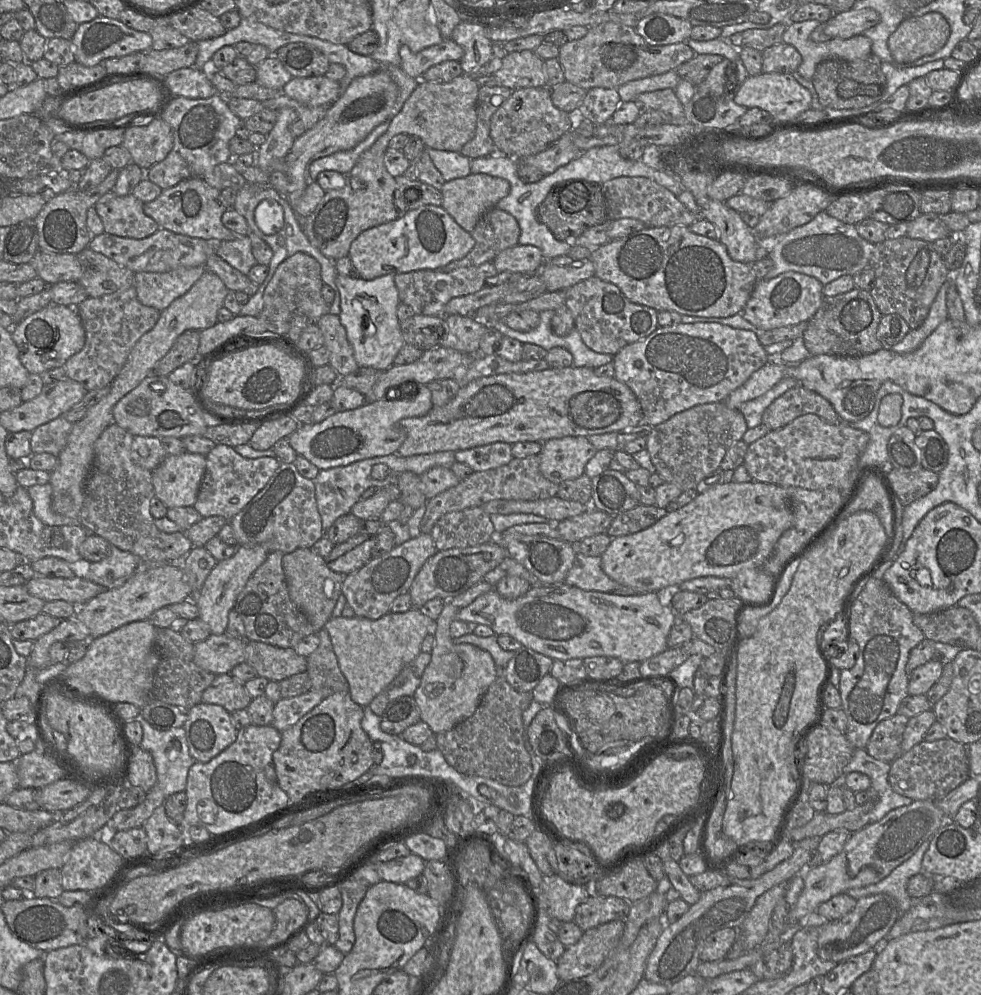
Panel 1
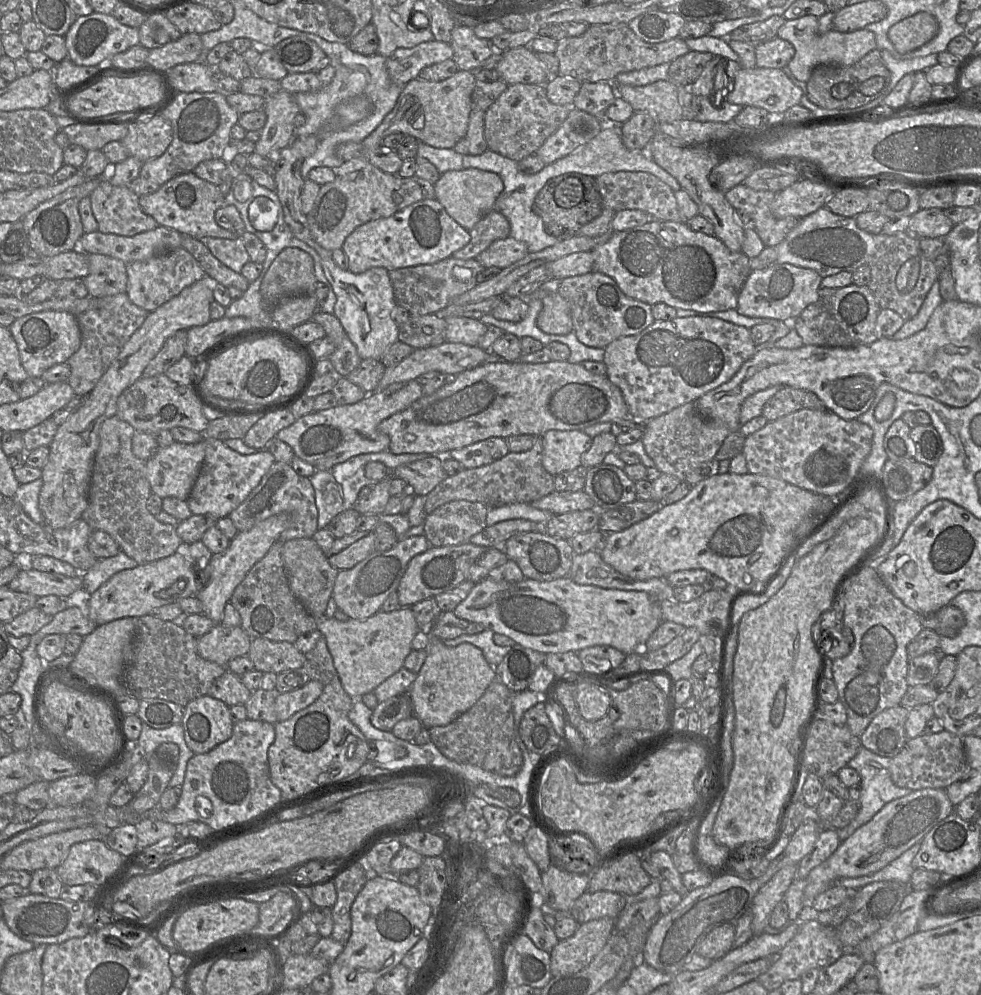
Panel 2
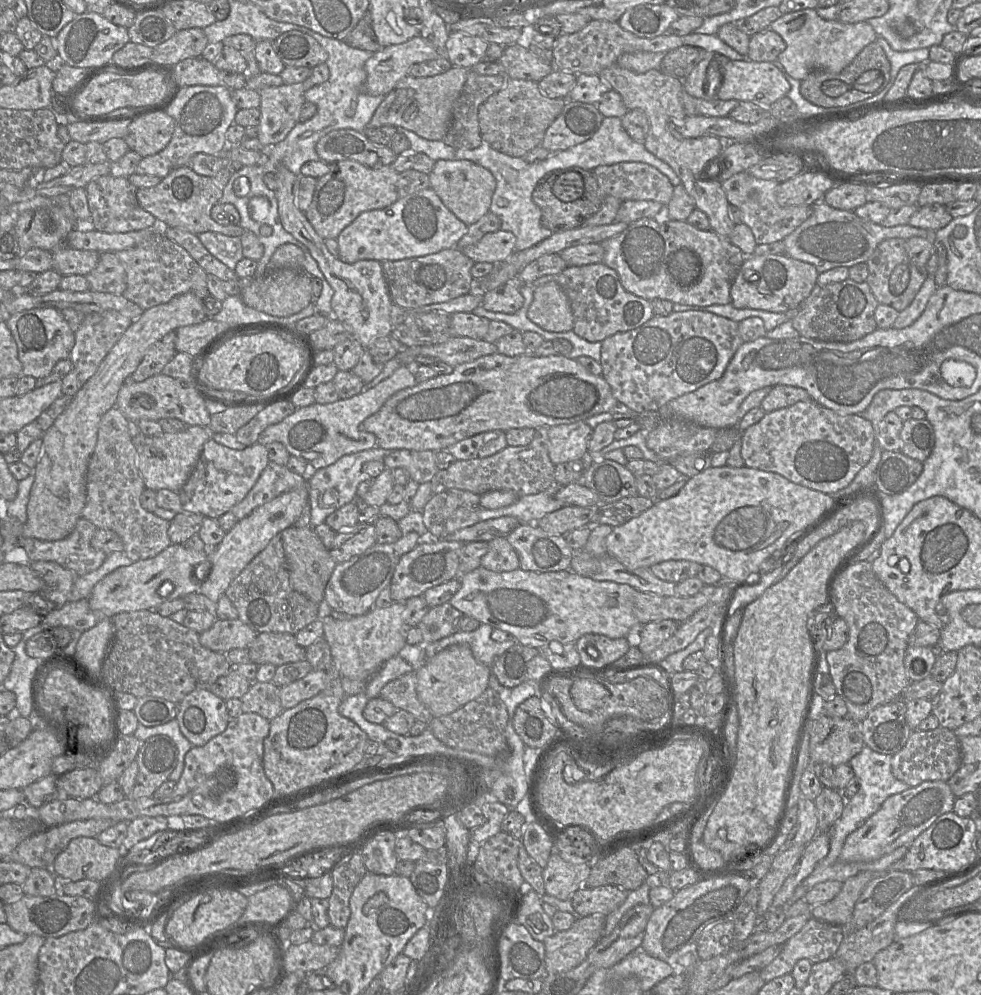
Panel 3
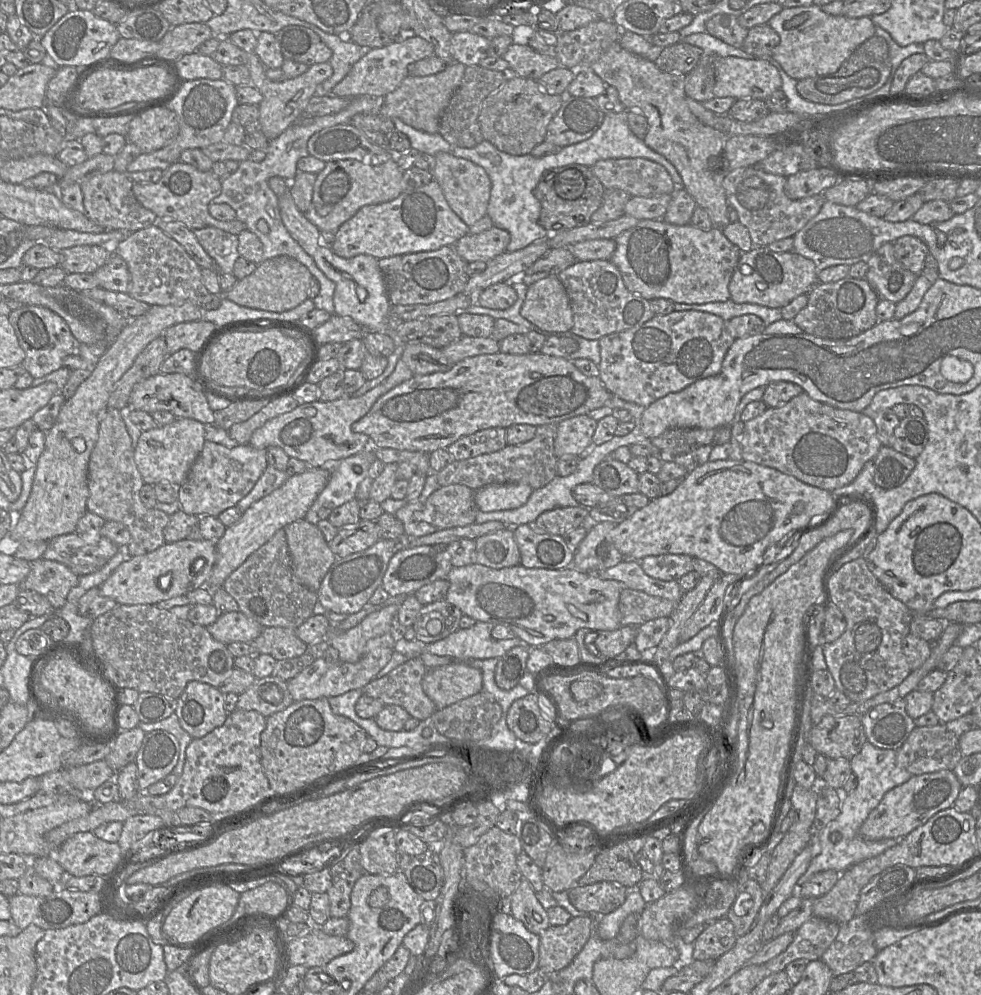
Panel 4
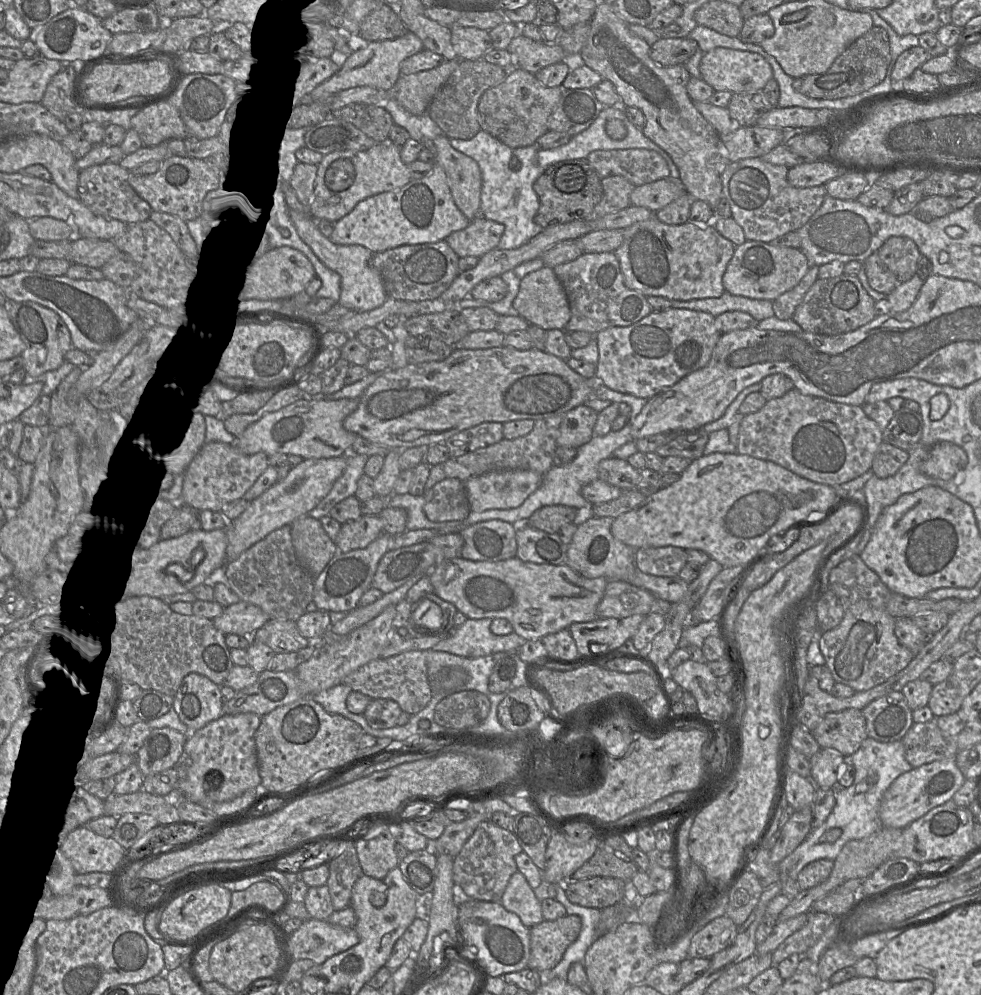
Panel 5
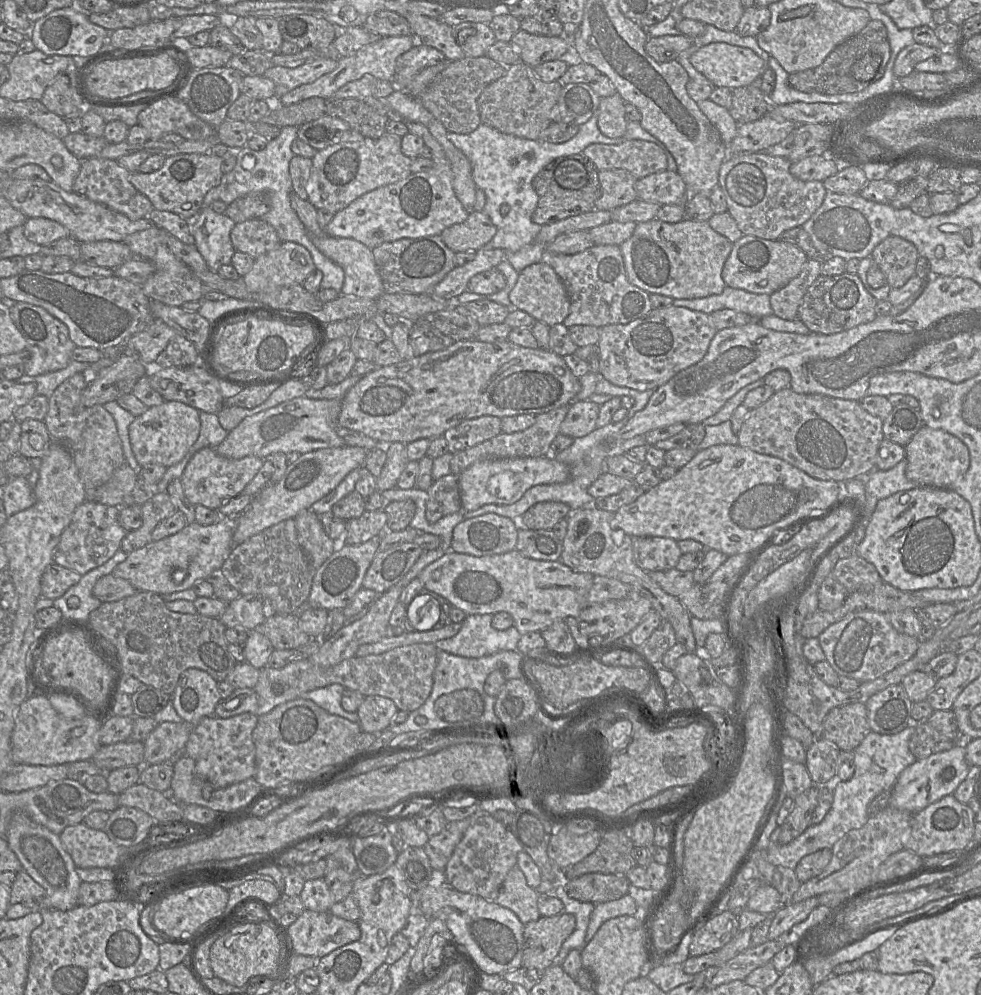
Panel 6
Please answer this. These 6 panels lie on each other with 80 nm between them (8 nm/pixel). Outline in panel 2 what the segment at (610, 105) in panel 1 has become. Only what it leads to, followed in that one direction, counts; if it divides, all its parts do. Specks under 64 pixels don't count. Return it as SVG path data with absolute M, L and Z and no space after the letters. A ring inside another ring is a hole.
M611 81L581 82L573 106L598 118L604 118L607 108L614 102L617 84Z

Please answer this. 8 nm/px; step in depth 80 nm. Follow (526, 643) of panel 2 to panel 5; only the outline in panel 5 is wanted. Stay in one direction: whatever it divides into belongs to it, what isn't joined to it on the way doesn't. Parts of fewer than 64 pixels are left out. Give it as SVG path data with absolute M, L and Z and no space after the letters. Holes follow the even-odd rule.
M517 556L502 561L471 561L463 557L447 559L430 571L429 579L434 587L434 593L441 599L452 603L468 619L503 618L508 620L514 631L526 640L540 639L548 634L556 633L562 629L568 629L572 623L590 622L598 618L597 607L603 598L608 580L604 577L588 578L565 565L536 564L520 560Z

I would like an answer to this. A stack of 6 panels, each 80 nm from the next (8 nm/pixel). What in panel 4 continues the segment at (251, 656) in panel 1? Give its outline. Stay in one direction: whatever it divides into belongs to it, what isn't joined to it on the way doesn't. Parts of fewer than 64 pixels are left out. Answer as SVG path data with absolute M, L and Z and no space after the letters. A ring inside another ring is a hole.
M267 627L259 637L250 642L253 656L271 655L276 661L296 658L303 655L308 645L298 638L291 628Z

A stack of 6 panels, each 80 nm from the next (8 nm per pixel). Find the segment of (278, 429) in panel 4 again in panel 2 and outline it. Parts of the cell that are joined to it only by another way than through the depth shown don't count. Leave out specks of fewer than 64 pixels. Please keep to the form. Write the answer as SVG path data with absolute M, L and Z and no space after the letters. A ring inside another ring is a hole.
M410 380L405 384L392 383L384 391L368 393L354 404L337 405L297 418L275 437L288 444L295 456L310 463L316 471L327 471L360 454L388 451L390 438L378 430L379 423L406 409L422 395L423 391L417 380Z

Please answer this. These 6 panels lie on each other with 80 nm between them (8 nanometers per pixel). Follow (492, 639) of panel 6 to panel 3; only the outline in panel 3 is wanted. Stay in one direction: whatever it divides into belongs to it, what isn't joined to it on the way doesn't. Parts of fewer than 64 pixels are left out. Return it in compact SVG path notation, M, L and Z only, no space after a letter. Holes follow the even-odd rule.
M480 624L472 632L459 631L434 643L424 644L426 659L432 658L453 645L466 644L470 647L474 658L478 662L491 667L501 655L517 643L516 640L495 642L491 638L493 630L494 628L490 625Z

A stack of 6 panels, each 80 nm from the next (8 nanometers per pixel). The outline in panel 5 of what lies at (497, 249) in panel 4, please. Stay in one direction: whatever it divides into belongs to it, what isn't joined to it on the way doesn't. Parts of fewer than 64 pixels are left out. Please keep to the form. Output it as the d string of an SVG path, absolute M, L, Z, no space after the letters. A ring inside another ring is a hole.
M478 215L462 230L451 233L445 239L453 251L461 258L482 257L498 247L504 233L502 224Z

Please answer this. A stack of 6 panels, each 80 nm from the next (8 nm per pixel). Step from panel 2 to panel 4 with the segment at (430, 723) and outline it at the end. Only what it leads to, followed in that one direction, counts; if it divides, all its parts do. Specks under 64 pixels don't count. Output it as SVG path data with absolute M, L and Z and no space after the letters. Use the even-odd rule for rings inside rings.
M454 662L428 669L422 687L437 709L443 709L479 693L483 687L483 678L479 669Z

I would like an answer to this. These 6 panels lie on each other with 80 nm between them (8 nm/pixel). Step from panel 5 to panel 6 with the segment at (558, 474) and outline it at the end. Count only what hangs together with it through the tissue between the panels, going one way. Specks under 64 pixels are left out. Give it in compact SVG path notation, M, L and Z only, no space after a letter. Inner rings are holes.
M623 418L621 421L616 423L609 423L601 428L596 428L591 433L584 437L575 438L572 444L561 453L557 454L555 458L568 466L570 470L570 477L564 483L538 485L530 488L524 496L514 504L509 505L497 505L487 504L477 510L469 511L464 513L464 520L478 517L487 513L495 513L499 516L514 519L519 522L520 518L526 513L526 511L540 502L561 502L567 504L572 512L583 509L596 509L596 499L588 493L590 485L600 476L599 468L596 468L595 464L591 464L591 458L589 450L597 444L616 437L625 424L629 421L629 418Z

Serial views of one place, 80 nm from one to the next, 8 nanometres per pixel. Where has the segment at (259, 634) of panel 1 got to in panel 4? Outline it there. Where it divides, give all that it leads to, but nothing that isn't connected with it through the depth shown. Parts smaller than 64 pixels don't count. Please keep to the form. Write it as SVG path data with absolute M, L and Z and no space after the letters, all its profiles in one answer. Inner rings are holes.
M283 528L249 555L227 577L223 587L235 599L240 611L264 628L283 627L296 630L314 615L314 607L318 601L317 593L300 584L293 575L292 560Z

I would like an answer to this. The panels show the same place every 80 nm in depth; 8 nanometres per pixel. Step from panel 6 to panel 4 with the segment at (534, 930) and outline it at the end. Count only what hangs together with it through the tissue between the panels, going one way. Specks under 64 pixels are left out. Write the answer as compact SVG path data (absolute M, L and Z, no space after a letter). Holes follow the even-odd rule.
M592 916L572 917L567 924L550 926L540 935L538 971L551 974L567 967L594 930Z

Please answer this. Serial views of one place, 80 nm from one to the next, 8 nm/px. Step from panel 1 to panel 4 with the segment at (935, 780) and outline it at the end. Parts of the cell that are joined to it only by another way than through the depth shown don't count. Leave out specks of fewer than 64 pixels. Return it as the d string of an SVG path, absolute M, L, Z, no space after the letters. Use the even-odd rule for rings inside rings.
M942 723L915 726L897 750L897 763L911 775L953 771L962 758L958 738Z

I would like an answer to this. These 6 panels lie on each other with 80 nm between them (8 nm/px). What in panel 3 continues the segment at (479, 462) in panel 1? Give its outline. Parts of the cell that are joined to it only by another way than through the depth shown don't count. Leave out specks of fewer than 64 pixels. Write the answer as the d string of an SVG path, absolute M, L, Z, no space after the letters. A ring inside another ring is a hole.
M493 430L461 440L446 451L456 460L472 460L492 456L507 446L505 432Z

